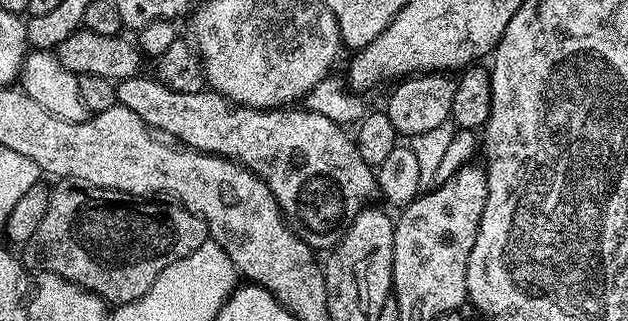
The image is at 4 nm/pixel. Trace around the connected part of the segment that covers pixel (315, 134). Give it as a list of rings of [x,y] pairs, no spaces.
[[[145,76],[128,77],[116,82],[117,104],[135,111],[135,115],[139,115],[139,119],[143,119],[143,123],[150,129],[178,137],[173,139],[182,146],[238,161],[243,167],[259,175],[259,179],[263,179],[267,187],[271,187],[271,195],[275,195],[290,229],[314,251],[328,251],[341,242],[347,223],[353,221],[355,215],[359,215],[359,211],[372,202],[369,200],[373,193],[375,197],[378,192],[374,166],[363,163],[363,155],[359,155],[356,140],[350,134],[348,137],[345,134],[348,132],[342,126],[336,125],[325,115],[310,113],[299,107],[248,109],[245,105],[233,104],[220,93],[171,91],[161,81]]]

